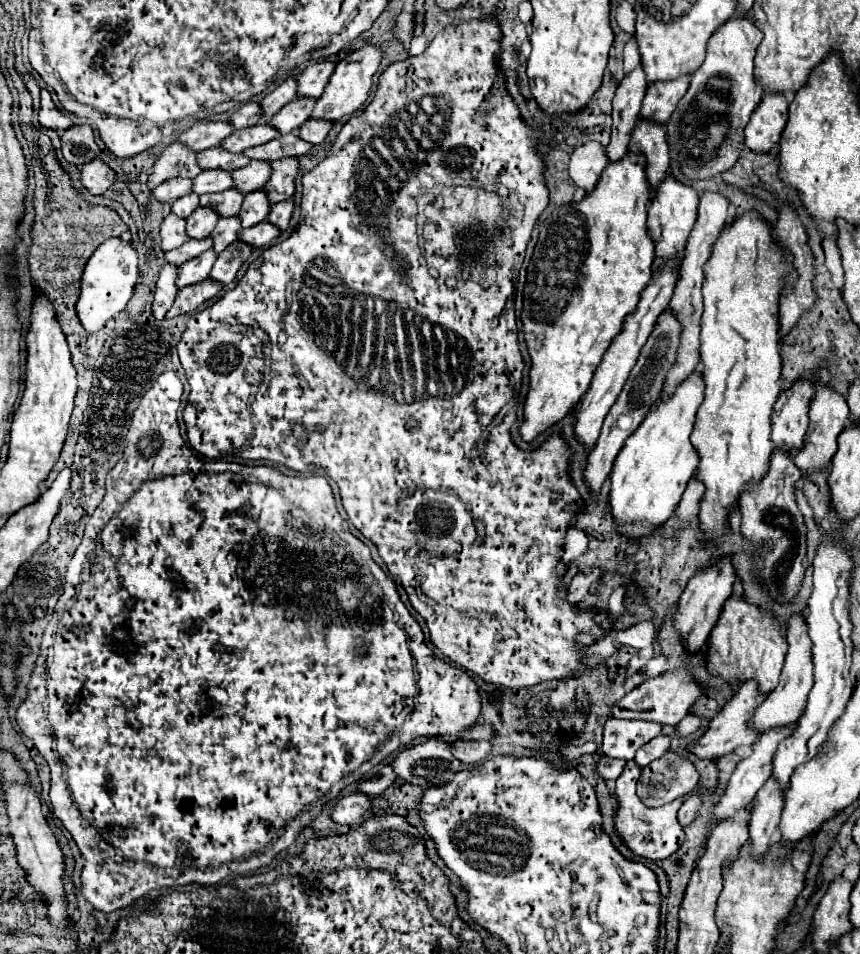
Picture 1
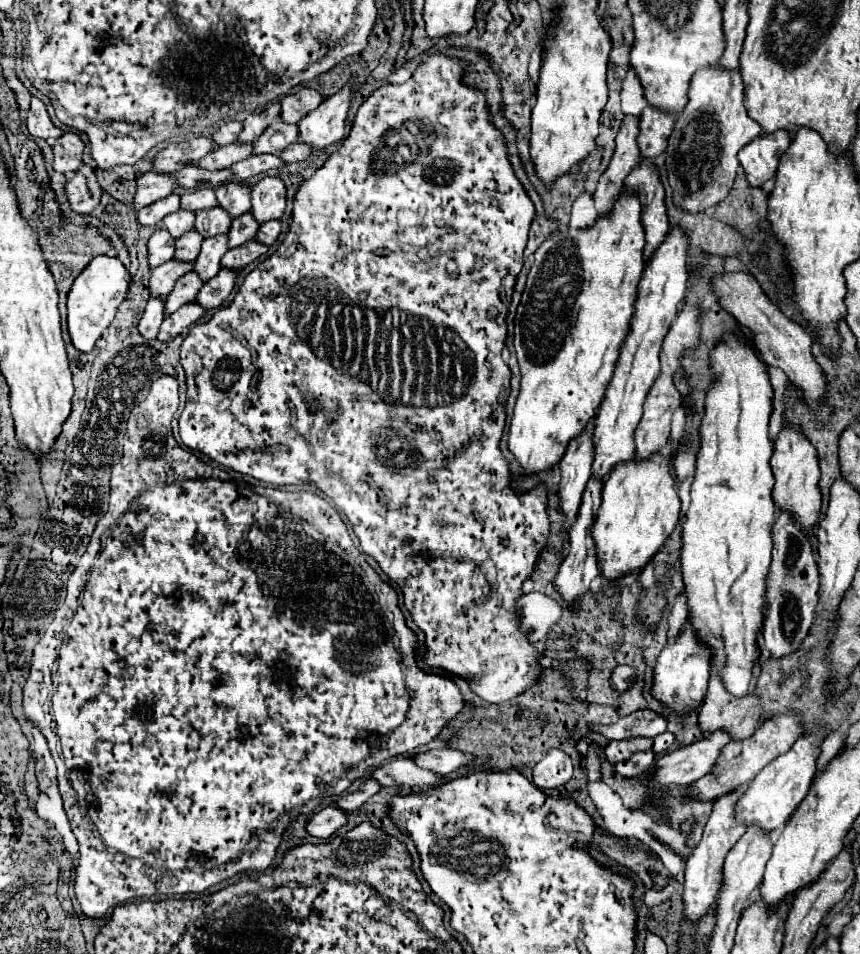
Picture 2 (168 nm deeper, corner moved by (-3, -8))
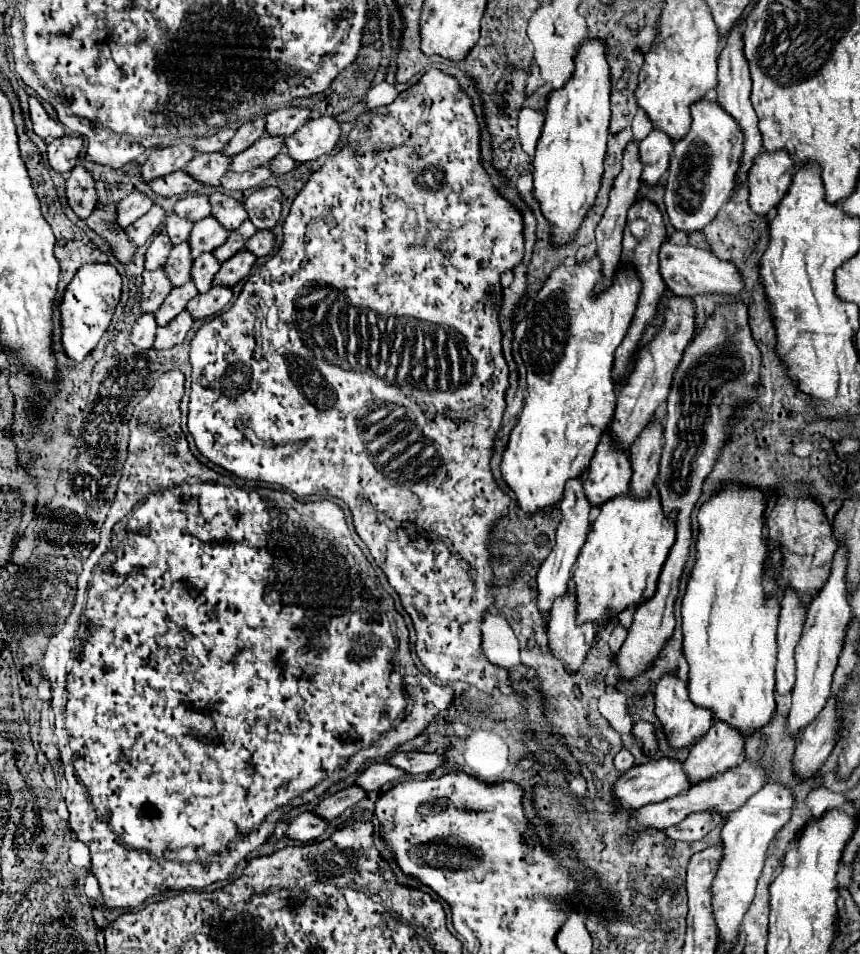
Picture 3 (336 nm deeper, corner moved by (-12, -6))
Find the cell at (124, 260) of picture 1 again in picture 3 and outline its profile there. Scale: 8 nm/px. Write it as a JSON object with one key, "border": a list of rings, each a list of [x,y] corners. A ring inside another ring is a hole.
{"border":[[[92,263],[82,265],[74,279],[68,283],[62,303],[60,303],[60,321],[62,321],[62,349],[72,361],[84,361],[84,357],[96,347],[98,339],[110,325],[114,307],[120,301],[122,293],[122,277],[116,267],[108,263]]]}

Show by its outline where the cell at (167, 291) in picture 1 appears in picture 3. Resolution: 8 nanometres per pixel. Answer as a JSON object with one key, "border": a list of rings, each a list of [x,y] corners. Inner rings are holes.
{"border":[[[140,315],[140,319],[134,323],[134,327],[130,331],[130,343],[138,349],[150,349],[156,329],[158,327],[156,327],[154,315]]]}

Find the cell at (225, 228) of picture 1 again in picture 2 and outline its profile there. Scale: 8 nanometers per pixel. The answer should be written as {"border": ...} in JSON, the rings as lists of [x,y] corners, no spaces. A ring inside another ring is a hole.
{"border":[[[215,235],[207,237],[201,245],[201,253],[195,259],[195,271],[203,277],[203,281],[209,281],[215,277],[221,269],[221,257],[229,251],[229,241],[227,235]]]}

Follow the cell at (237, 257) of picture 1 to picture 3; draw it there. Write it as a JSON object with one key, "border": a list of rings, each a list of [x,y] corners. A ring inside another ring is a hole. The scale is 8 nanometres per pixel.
{"border":[[[212,287],[204,295],[196,295],[192,301],[188,301],[186,311],[192,315],[192,319],[206,319],[220,313],[232,297],[232,289],[228,287]]]}

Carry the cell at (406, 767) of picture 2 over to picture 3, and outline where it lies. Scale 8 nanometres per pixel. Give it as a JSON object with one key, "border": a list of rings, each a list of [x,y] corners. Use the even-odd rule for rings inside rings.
{"border":[[[378,761],[378,763],[370,763],[358,775],[358,779],[354,781],[354,785],[358,785],[364,791],[376,791],[382,785],[386,785],[388,781],[396,781],[396,779],[402,779],[402,777],[404,777],[404,771],[392,767],[392,765],[384,763],[384,761]]]}

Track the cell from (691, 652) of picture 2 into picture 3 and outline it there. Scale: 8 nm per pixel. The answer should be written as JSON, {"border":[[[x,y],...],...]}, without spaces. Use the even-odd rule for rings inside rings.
{"border":[[[664,675],[660,683],[654,689],[654,701],[656,701],[656,717],[662,723],[662,731],[666,735],[666,741],[672,749],[686,749],[696,745],[712,727],[712,713],[704,711],[702,707],[696,707],[688,699],[686,685],[676,675]]]}

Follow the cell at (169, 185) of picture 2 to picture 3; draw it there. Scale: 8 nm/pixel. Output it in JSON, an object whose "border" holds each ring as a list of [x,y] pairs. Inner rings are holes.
{"border":[[[130,193],[116,203],[116,225],[126,229],[138,217],[142,217],[152,207],[152,201],[144,193]]]}

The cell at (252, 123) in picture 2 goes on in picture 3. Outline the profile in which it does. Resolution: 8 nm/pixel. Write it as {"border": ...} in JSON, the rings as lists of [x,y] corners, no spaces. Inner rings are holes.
{"border":[[[262,117],[252,119],[252,121],[248,121],[248,123],[240,125],[240,129],[236,131],[236,135],[234,135],[234,137],[228,141],[228,145],[224,147],[222,155],[228,155],[228,157],[230,157],[230,155],[240,153],[240,151],[248,149],[254,141],[258,141],[262,135],[264,135],[264,119],[262,119]]]}

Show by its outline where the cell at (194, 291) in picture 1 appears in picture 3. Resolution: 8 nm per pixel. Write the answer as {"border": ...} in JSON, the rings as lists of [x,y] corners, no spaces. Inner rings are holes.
{"border":[[[182,311],[176,319],[172,319],[168,325],[164,325],[156,331],[152,349],[170,349],[174,345],[180,345],[192,323],[194,323],[194,319],[186,311]]]}

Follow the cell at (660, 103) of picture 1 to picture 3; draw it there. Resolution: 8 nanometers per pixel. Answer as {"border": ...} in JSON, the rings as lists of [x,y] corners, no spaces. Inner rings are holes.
{"border":[[[652,131],[644,141],[638,143],[638,157],[644,165],[640,179],[648,187],[656,187],[660,183],[662,175],[668,169],[672,147],[672,139],[668,139],[668,135],[662,135],[662,131]]]}

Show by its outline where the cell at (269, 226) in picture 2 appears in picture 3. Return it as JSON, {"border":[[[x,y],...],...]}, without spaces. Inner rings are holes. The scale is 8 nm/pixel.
{"border":[[[256,231],[246,241],[246,251],[250,251],[256,257],[266,257],[274,245],[274,235],[270,231]]]}

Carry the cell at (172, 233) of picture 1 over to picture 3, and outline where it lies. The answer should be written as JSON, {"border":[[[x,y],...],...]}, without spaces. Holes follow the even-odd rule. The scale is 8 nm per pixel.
{"border":[[[164,233],[154,235],[148,251],[146,251],[146,259],[144,259],[144,269],[154,271],[160,269],[164,265],[164,257],[168,257],[168,251],[172,249],[172,243],[168,243],[168,237]]]}

